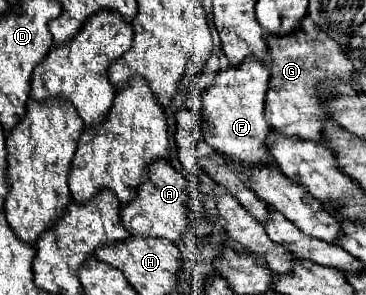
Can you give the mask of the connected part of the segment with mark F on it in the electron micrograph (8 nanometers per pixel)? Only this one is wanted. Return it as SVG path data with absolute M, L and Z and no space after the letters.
M245 61L237 69L221 71L213 85L203 93L203 137L233 163L243 165L267 165L269 147L267 137L271 133L265 117L265 95L269 89L269 67L261 61Z

